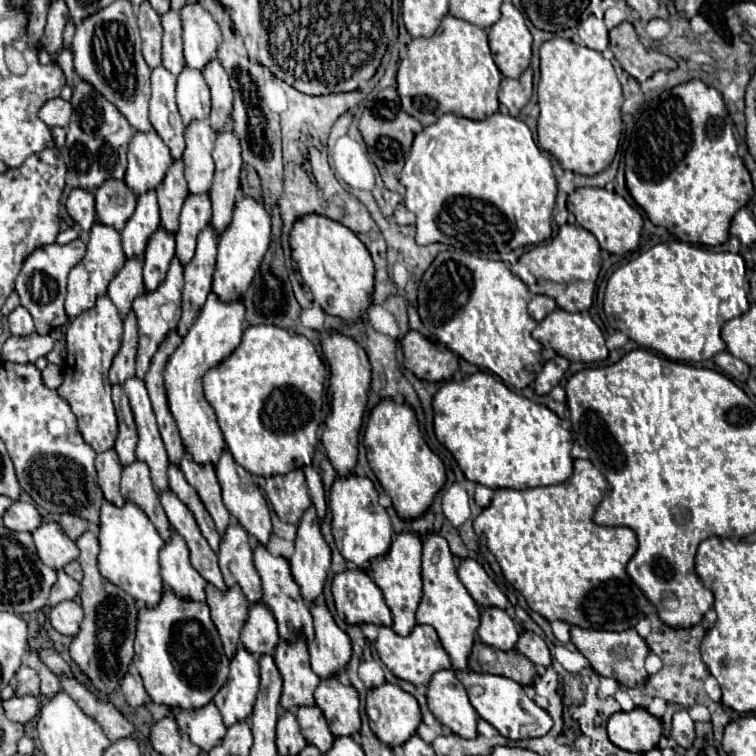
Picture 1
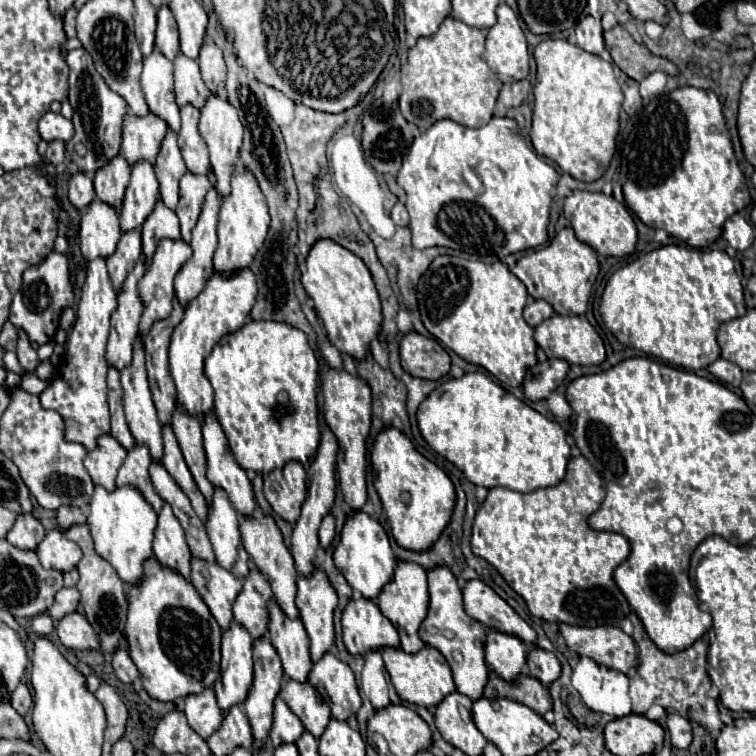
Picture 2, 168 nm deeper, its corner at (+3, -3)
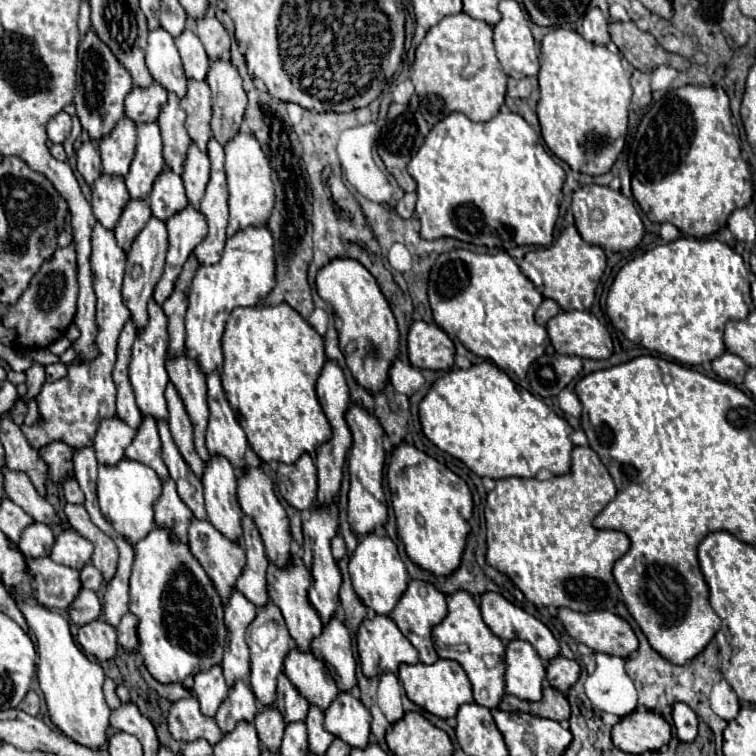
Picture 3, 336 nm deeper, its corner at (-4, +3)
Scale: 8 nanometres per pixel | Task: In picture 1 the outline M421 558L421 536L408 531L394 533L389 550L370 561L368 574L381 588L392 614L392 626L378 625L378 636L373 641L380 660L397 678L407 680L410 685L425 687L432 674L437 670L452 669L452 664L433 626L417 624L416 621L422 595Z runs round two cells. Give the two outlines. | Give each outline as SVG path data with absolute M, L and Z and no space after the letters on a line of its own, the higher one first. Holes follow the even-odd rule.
M403 531L394 533L389 550L380 557L372 558L368 574L383 593L387 607L392 614L392 628L400 636L409 635L417 625L416 610L422 595L422 542L418 534Z
M417 624L409 635L405 636L400 636L389 626L378 625L378 636L373 644L380 660L390 672L397 678L407 680L410 685L425 687L437 670L452 669L450 656L443 648L441 639L431 625Z

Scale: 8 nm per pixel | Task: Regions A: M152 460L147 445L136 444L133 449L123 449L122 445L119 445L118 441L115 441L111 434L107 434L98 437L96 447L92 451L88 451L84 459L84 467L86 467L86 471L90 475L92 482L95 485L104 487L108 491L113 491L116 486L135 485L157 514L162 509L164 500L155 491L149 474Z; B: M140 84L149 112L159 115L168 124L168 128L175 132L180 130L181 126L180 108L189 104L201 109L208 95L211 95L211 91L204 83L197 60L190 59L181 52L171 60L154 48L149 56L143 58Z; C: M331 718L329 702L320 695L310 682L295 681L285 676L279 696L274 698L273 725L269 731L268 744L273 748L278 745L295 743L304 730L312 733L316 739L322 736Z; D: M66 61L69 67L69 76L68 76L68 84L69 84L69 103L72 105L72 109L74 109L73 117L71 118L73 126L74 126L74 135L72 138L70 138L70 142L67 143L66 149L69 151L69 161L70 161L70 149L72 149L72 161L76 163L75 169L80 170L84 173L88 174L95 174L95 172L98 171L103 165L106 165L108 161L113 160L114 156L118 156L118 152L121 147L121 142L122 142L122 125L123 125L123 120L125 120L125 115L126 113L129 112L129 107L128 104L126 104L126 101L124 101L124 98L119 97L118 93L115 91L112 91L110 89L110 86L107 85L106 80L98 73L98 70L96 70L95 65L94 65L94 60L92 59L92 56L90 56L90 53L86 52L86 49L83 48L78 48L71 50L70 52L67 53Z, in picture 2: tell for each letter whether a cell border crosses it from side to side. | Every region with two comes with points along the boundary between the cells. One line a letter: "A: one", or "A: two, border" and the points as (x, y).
A: two, border (127, 450), (116, 473), (116, 485)
B: two, border (173, 60), (174, 97), (175, 103), (179, 108)
C: two, border (279, 696), (299, 718), (305, 729)
D: one

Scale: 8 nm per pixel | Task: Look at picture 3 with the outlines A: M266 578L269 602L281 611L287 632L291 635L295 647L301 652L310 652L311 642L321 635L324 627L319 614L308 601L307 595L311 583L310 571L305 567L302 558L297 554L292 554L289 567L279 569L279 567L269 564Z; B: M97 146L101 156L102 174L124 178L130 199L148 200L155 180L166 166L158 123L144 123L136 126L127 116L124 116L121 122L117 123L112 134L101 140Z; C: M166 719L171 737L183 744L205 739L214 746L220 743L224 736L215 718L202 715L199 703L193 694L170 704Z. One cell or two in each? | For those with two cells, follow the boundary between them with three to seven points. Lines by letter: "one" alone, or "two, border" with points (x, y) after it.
A: one
B: two, border (136, 126), (136, 147), (124, 177)
C: one

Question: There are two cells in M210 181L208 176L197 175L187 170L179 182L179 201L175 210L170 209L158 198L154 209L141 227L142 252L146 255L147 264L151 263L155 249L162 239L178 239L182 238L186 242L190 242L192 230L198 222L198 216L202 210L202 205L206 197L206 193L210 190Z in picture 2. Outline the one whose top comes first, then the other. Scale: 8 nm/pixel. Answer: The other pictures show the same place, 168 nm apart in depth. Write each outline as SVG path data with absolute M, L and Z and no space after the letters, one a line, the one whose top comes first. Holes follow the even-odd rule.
M187 170L179 182L179 201L175 209L181 227L181 238L190 242L192 230L198 222L198 216L206 193L210 190L208 176L197 175Z
M158 198L154 209L141 227L142 252L147 264L151 263L155 249L162 239L181 238L181 227L175 210L170 209Z

